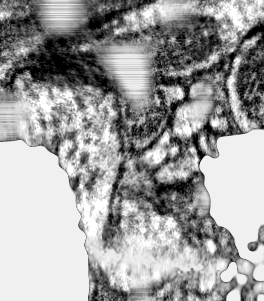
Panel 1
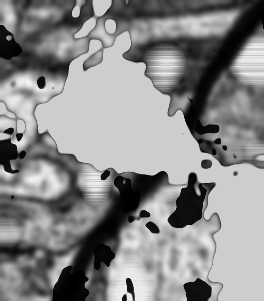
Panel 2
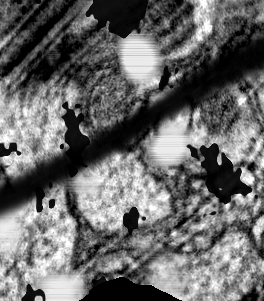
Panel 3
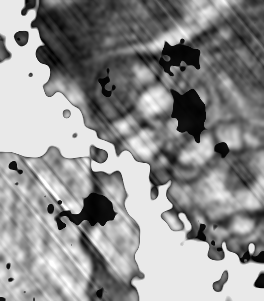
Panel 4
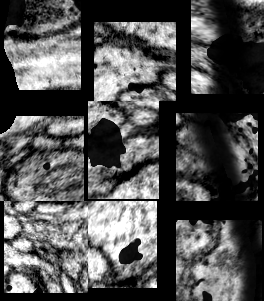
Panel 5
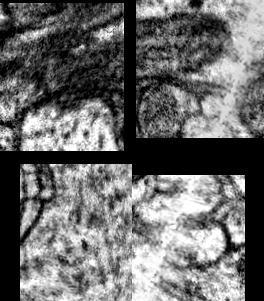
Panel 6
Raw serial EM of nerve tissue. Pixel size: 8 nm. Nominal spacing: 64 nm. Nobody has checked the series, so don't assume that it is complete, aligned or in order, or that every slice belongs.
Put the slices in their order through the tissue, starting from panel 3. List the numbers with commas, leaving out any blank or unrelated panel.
3, 1, 6, 4, 5, 2

